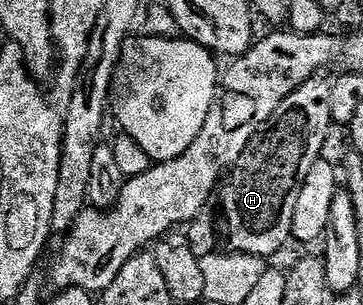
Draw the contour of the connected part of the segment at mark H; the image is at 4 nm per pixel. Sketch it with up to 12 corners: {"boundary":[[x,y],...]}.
{"boundary":[[330,82],[296,88],[224,178],[224,230],[269,259],[291,241],[330,134]]}

